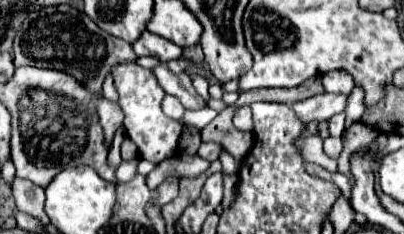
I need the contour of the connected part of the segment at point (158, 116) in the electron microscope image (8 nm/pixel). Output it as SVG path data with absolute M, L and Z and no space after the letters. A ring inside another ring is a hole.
M149 70L149 94L143 98L135 98L135 100L143 100L143 102L119 102L123 114L125 114L125 120L123 120L123 126L127 130L127 136L135 142L135 146L139 148L139 154L141 158L153 162L153 164L159 164L163 162L165 158L173 158L177 154L177 148L179 148L179 138L183 134L183 124L165 116L161 112L161 100L163 100L165 92L163 88L159 88L159 82L155 80L155 74L153 70Z

